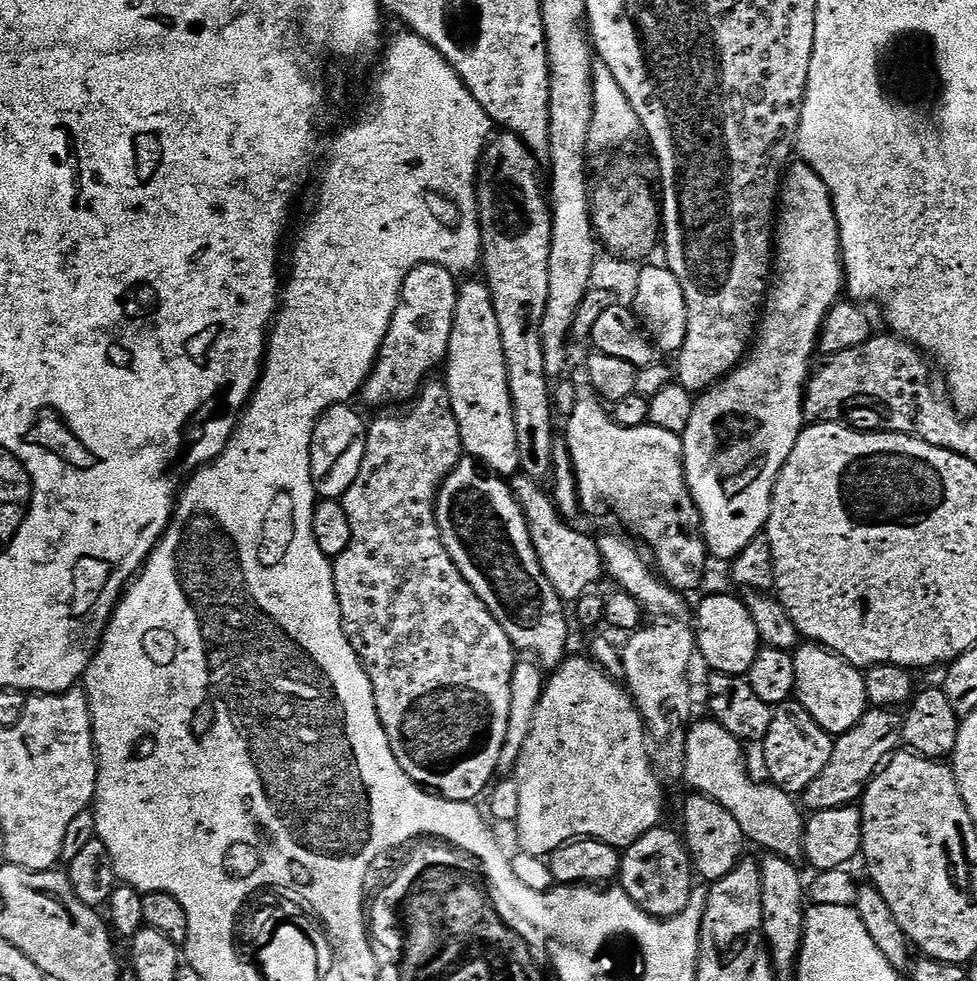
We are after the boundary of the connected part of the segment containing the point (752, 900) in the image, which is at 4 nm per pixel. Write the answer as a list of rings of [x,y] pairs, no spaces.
[[[745,857],[728,875],[713,881],[706,894],[705,912],[700,930],[701,949],[724,955],[742,936],[759,931],[762,925],[761,880],[759,863]]]

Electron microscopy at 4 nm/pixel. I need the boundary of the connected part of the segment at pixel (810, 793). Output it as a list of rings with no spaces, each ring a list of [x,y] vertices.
[[[873,707],[864,713],[862,719],[846,734],[835,737],[836,744],[827,753],[822,774],[810,782],[802,793],[803,807],[809,813],[828,811],[859,801],[864,795],[869,780],[880,771],[882,765],[897,751],[898,737],[901,735],[901,717],[887,707]]]

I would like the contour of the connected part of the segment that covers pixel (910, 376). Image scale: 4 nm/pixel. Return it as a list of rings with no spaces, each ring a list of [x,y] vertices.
[[[892,334],[887,335],[873,335],[863,344],[855,344],[853,348],[825,355],[824,361],[817,368],[815,365],[811,369],[802,392],[802,415],[805,421],[843,422],[858,432],[919,434],[927,440],[952,436],[952,432],[956,432],[956,420],[952,420],[954,408],[945,397],[944,401],[932,389],[932,380],[928,377],[929,361],[907,340],[901,340]]]

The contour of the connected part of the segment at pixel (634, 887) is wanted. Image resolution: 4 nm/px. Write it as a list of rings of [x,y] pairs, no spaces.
[[[663,826],[650,829],[621,853],[616,878],[619,889],[653,918],[683,913],[694,889],[694,869],[683,839]]]

